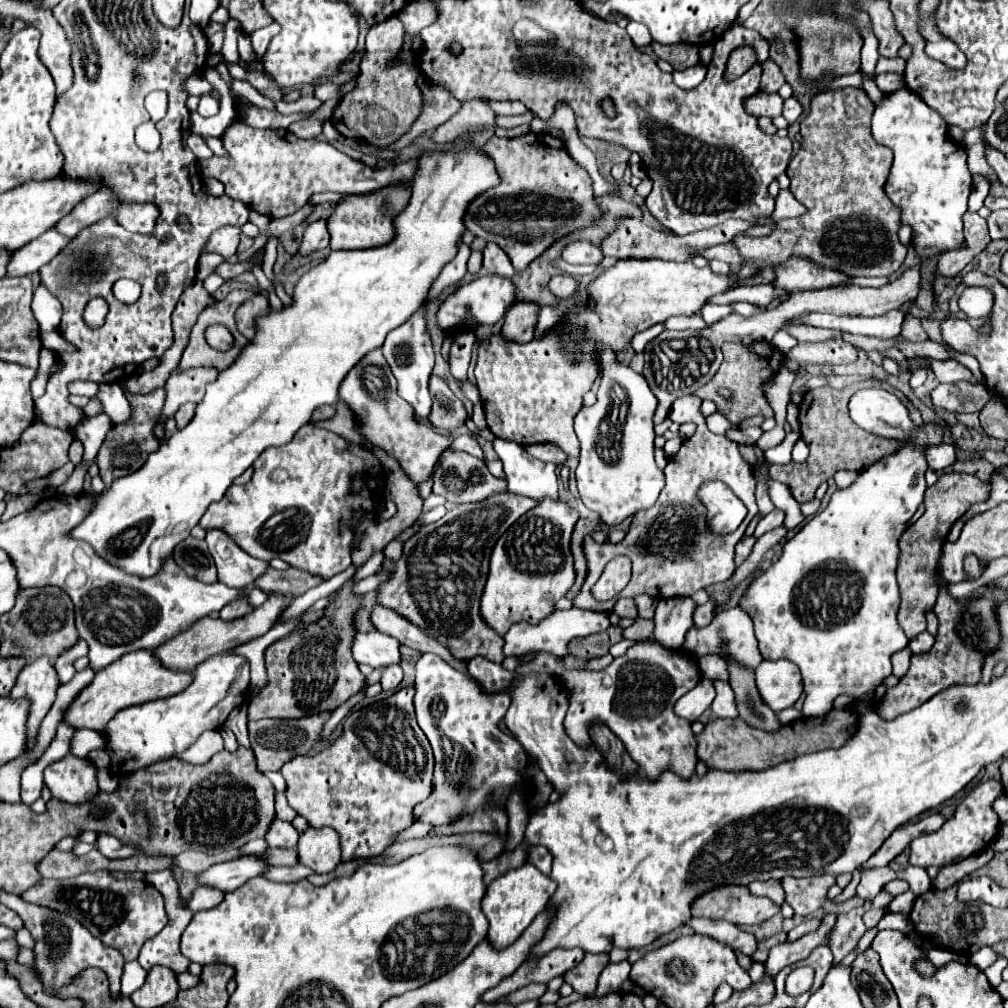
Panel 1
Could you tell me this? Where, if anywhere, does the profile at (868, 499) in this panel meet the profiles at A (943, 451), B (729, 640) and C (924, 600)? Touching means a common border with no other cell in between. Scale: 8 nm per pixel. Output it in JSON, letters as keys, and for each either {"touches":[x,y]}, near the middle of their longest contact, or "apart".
{"A":{"touches":[924,452]},"B":{"touches":[754,629]},"C":{"touches":[898,585]}}

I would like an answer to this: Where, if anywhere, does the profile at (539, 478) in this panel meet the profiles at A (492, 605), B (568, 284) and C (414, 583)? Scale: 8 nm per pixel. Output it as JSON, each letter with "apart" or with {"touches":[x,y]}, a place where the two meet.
{"A":{"touches":[548,498]},"B":"apart","C":{"touches":[522,495]}}

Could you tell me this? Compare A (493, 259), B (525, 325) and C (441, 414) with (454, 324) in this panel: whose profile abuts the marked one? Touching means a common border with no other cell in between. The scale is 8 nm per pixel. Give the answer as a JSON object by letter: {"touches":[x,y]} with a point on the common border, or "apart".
{"A":{"touches":[496,275]},"B":{"touches":[509,308]},"C":"apart"}

